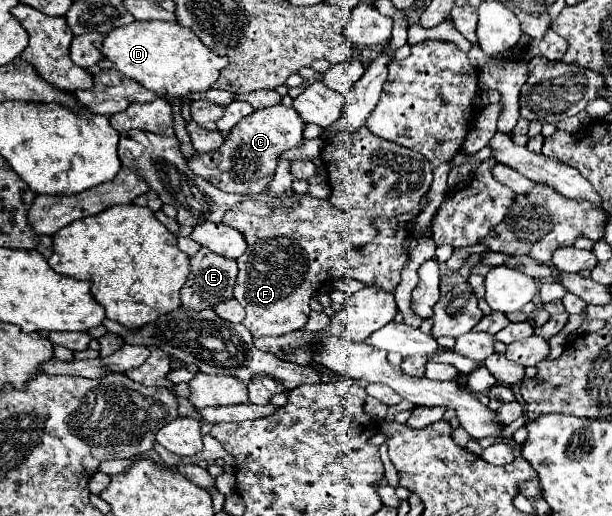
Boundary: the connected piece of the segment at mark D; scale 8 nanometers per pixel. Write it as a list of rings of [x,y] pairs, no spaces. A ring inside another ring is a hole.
[[[133,21],[131,25],[113,29],[103,41],[99,41],[99,51],[117,71],[153,91],[157,97],[171,95],[183,99],[189,93],[209,91],[219,79],[219,71],[227,65],[227,57],[205,47],[193,31],[167,21]]]

